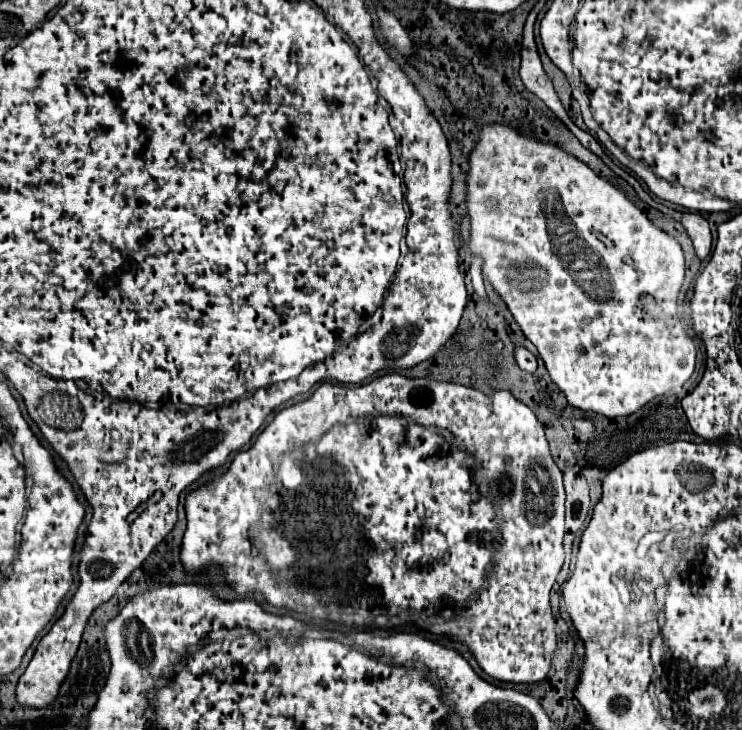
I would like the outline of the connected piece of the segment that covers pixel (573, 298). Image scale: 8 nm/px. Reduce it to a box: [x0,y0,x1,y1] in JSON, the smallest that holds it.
[466,122,696,418]

